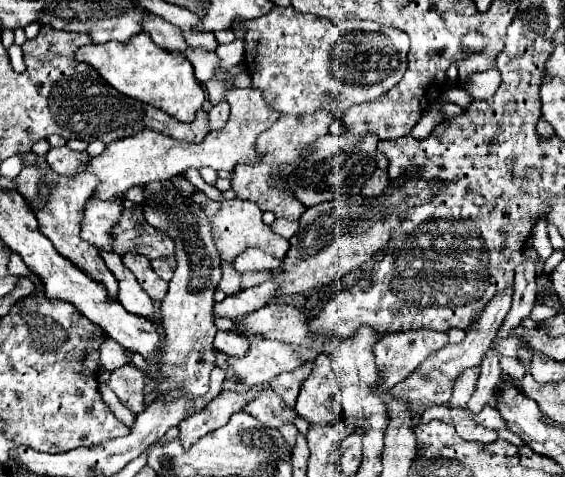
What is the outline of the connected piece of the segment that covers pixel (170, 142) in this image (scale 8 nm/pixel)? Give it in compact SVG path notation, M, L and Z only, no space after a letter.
M229 88L225 92L225 100L231 106L229 120L223 130L209 134L203 142L183 142L171 136L163 136L153 130L143 130L131 138L111 142L101 156L91 158L87 172L93 172L99 178L99 186L93 196L97 198L113 198L123 196L133 186L143 186L153 180L167 180L181 174L187 168L203 168L209 166L213 170L233 170L239 162L255 162L259 156L255 154L255 138L263 130L267 130L281 114L271 110L265 104L259 90L253 88Z

